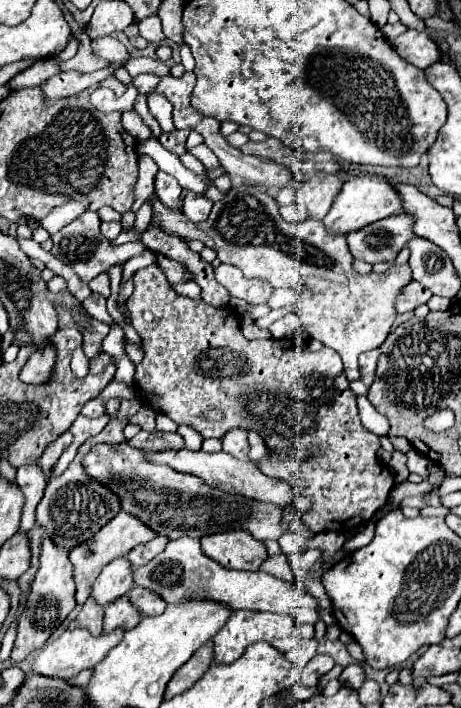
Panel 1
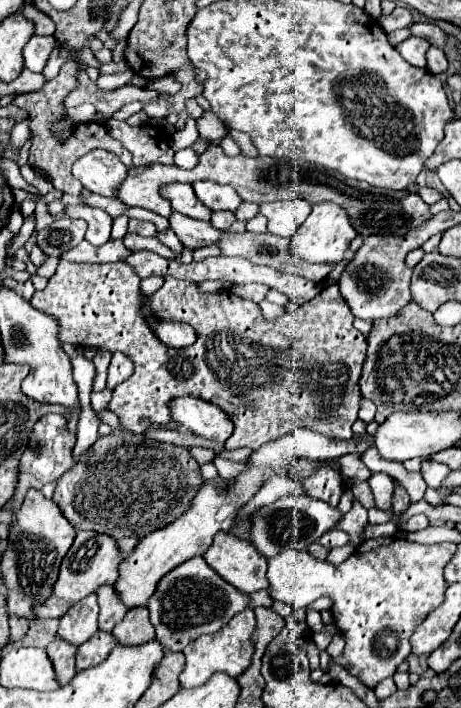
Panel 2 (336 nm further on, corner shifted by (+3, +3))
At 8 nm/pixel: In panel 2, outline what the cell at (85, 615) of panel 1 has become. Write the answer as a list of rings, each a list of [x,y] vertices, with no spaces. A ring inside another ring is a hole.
[[[55,635],[55,639],[49,643],[47,647],[47,655],[53,659],[53,667],[57,671],[57,679],[61,685],[69,683],[73,679],[75,671],[75,655],[77,655],[77,645],[67,643],[65,639],[61,639],[59,635]]]

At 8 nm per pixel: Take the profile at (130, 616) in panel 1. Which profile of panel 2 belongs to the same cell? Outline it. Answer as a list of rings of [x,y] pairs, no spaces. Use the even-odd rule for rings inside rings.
[[[97,631],[91,639],[87,639],[79,651],[77,651],[77,671],[93,667],[97,663],[101,663],[105,659],[105,655],[109,655],[109,651],[117,645],[113,633],[105,633],[105,631]]]

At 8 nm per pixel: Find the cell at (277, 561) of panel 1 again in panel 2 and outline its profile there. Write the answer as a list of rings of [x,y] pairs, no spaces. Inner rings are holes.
[[[267,589],[257,591],[257,593],[251,595],[251,607],[253,607],[253,609],[255,609],[255,607],[271,607],[271,605],[273,605],[273,599],[271,599],[271,595],[269,595]]]

